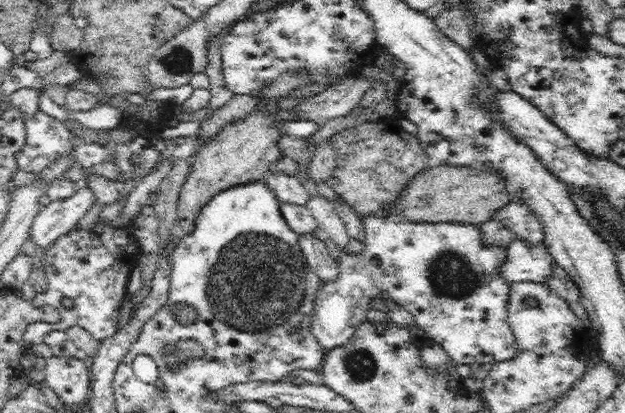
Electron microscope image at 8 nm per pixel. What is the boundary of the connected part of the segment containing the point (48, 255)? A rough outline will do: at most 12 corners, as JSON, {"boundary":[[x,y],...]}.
{"boundary":[[135,218],[73,228],[46,249],[33,297],[61,319],[26,348],[73,325],[117,333],[141,253]]}

